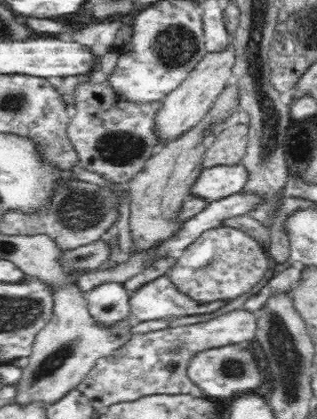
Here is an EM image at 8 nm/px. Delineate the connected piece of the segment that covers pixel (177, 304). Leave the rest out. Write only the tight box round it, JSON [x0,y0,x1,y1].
[129,275,225,322]

